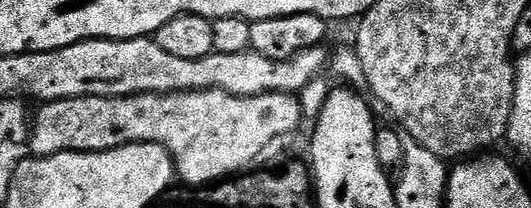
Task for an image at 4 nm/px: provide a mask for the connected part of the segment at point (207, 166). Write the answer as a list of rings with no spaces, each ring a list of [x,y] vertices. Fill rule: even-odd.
[[[174,91],[168,95],[122,95],[121,97],[77,97],[76,99],[58,99],[56,103],[43,103],[40,111],[33,115],[33,122],[29,127],[29,144],[31,143],[30,154],[38,157],[41,155],[56,155],[66,151],[108,151],[124,147],[130,143],[156,143],[166,149],[175,163],[176,176],[184,184],[193,187],[205,187],[214,185],[228,177],[234,177],[240,173],[246,172],[282,135],[287,135],[290,131],[295,131],[299,127],[299,122],[305,119],[303,113],[303,104],[294,94],[286,91],[269,93],[268,95],[253,95],[245,97],[244,95],[230,95],[224,91]]]

